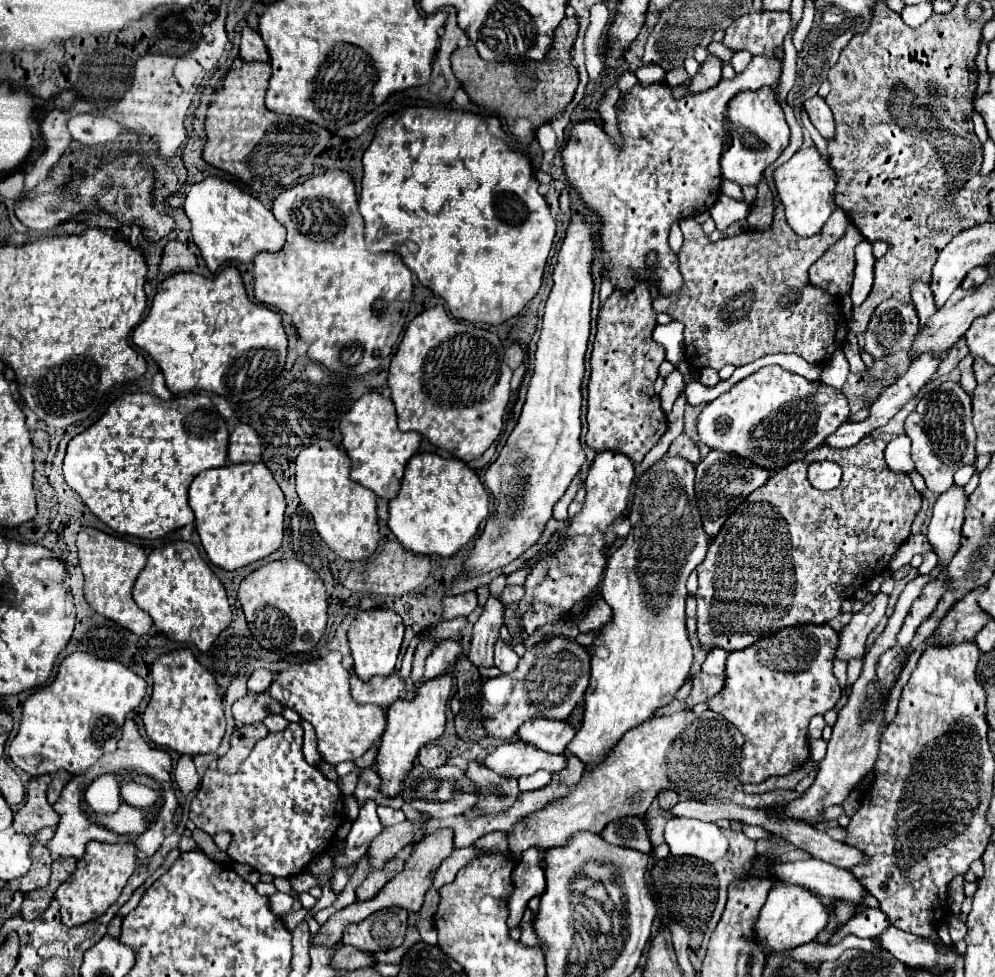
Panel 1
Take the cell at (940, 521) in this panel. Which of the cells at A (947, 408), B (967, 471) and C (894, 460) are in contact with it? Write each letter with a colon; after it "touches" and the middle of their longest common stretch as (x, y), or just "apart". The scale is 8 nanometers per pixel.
A: touches (947, 489)
B: touches (958, 484)
C: apart

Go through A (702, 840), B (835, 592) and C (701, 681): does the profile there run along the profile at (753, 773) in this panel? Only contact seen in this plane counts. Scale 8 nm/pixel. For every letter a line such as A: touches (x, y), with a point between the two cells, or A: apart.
A: apart
B: touches (776, 632)
C: touches (721, 691)

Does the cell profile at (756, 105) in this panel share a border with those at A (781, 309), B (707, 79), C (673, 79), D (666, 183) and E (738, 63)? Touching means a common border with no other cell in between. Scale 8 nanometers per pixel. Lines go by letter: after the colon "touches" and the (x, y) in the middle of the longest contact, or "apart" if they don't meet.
A: touches (789, 138)
B: apart
C: apart
D: touches (734, 96)
E: apart

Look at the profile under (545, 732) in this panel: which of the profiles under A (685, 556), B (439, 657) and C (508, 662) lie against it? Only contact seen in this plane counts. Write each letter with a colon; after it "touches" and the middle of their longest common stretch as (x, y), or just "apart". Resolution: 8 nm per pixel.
A: touches (570, 740)
B: apart
C: apart

